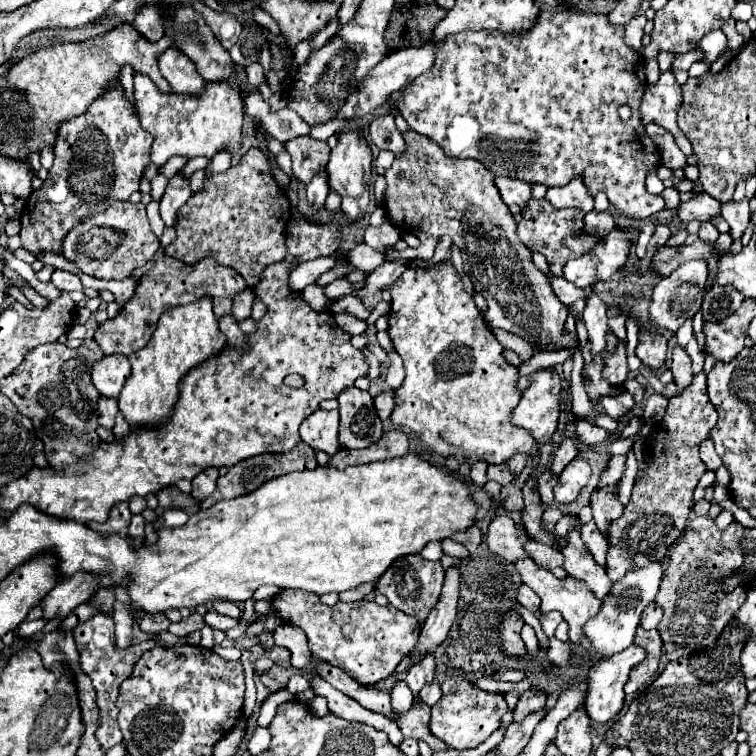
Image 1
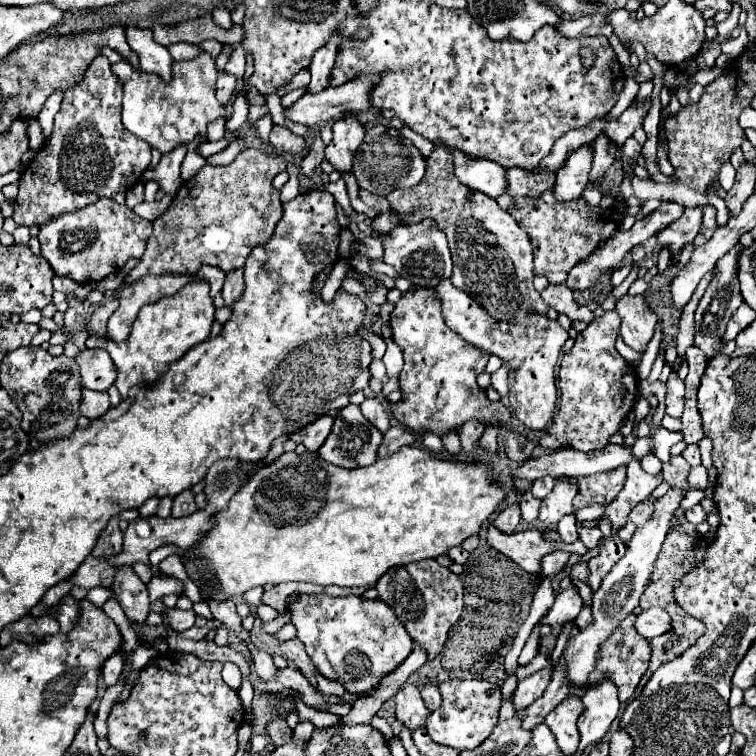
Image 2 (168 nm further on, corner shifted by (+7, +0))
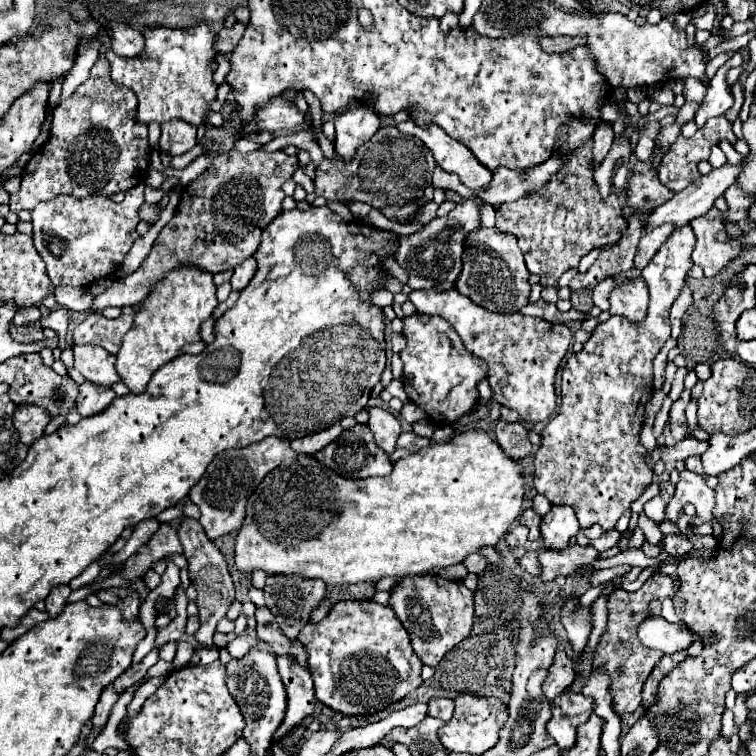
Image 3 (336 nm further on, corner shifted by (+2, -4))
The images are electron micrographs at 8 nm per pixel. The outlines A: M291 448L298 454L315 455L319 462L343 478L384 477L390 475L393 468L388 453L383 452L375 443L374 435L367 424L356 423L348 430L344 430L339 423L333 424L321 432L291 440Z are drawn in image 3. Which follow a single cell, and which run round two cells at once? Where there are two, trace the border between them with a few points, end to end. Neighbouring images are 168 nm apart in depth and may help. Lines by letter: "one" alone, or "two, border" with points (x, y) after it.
A: two, border (343, 429), (336, 439), (318, 450), (315, 454)

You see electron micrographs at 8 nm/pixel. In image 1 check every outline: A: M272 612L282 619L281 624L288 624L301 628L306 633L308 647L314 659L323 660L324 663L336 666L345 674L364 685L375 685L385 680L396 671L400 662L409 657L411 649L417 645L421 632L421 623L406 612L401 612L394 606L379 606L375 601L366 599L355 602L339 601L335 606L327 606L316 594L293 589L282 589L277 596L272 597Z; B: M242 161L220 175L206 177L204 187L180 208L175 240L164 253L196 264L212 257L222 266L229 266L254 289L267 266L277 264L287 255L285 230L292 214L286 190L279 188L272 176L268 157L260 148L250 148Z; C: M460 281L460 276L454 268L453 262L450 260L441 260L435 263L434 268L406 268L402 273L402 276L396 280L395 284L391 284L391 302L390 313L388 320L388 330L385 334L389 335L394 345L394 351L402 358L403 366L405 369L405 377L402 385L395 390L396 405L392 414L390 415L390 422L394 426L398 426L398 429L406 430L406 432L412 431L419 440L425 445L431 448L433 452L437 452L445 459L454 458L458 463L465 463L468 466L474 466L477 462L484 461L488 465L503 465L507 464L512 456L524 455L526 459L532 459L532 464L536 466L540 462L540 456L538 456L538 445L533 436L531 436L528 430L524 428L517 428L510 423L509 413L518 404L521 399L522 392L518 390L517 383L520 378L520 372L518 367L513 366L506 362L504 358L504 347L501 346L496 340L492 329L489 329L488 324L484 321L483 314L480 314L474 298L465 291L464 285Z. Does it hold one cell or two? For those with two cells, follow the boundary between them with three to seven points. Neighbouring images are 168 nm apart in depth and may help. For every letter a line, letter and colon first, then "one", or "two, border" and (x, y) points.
A: one
B: one
C: one

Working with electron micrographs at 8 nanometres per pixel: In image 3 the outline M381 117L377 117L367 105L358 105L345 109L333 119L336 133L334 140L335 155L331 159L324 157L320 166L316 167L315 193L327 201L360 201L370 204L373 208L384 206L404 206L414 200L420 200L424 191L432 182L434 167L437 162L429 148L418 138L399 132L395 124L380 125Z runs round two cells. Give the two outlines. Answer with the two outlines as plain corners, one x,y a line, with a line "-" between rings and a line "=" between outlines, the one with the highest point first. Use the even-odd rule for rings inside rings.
367,105
345,109
333,119
336,133
334,140
335,155
342,162
349,163
359,146
370,140
381,127
381,117
377,117
=
391,123
381,126
370,140
359,146
351,162
342,162
338,155
331,159
324,157
313,178
315,193
327,201
360,201
377,209
401,207
425,195
436,165
432,152
420,139
399,132

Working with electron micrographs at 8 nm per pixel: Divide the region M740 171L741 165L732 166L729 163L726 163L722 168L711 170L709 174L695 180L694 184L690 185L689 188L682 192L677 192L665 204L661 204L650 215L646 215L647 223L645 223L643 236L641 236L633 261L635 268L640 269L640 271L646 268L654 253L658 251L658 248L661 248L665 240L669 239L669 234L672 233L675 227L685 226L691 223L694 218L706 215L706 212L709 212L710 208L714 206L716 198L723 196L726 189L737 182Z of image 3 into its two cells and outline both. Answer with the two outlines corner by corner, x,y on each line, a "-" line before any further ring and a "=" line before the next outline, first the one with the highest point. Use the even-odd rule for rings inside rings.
726,163
722,168
711,170
709,174
699,177
689,188
682,192
677,192
665,204
661,204
650,215
646,215
647,223
645,223
643,233
649,233
651,229
662,225
671,225
674,228
682,227
691,223
694,218
706,215
706,212
709,212
710,208
714,206
716,198
723,196
726,189
737,182
740,171
741,165
732,166
732,164
=
662,225
651,229
649,233
643,233
633,261
636,269
641,271
646,268
654,253
658,251
658,248
661,248
665,240
669,239
669,234
672,233
673,229
674,227
671,225

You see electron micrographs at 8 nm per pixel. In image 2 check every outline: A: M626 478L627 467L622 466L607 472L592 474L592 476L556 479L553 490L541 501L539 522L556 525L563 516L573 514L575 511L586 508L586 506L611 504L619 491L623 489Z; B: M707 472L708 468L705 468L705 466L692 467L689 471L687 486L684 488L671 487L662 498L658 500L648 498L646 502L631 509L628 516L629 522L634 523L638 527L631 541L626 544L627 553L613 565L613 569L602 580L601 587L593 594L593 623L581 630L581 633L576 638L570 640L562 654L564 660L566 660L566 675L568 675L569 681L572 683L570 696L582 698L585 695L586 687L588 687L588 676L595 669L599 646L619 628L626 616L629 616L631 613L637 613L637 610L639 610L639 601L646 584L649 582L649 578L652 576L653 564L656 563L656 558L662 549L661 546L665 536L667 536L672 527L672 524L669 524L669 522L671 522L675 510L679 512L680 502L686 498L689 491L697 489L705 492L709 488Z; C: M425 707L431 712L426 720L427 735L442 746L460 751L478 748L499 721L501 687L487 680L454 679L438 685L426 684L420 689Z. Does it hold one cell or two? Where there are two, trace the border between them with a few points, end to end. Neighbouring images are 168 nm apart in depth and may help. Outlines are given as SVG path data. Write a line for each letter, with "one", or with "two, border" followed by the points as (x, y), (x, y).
A: two, border (568, 478), (575, 488), (575, 494), (571, 502), (574, 511)
B: two, border (654, 500), (652, 513), (648, 520), (638, 526)
C: two, border (438, 685), (441, 702), (431, 712)

